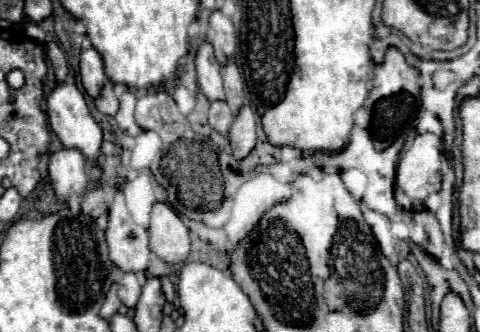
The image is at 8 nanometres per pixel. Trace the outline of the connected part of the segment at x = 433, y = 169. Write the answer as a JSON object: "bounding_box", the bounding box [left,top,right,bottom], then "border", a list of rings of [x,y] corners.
{"bounding_box":[396,133,442,201],"border":[[[434,133],[416,135],[410,147],[400,155],[396,185],[412,199],[424,201],[440,189],[440,147],[442,139]]]}

